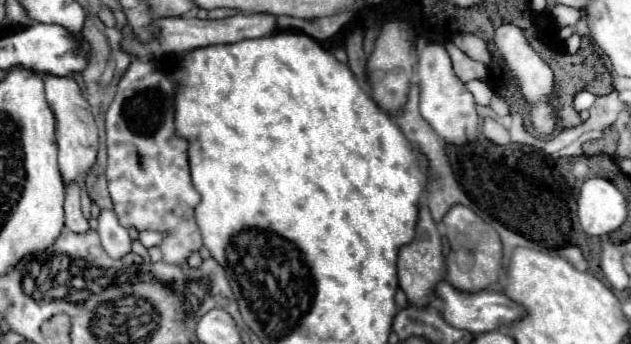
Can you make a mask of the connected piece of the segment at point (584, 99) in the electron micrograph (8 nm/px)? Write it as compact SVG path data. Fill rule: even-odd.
M579 91L573 99L573 105L575 109L591 109L597 101L597 95L593 95L591 91Z

